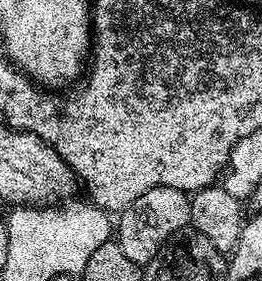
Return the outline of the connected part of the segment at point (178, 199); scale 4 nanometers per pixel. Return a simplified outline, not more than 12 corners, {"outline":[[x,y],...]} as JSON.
{"outline":[[159,186],[119,215],[122,252],[155,263],[189,225],[189,195]]}

